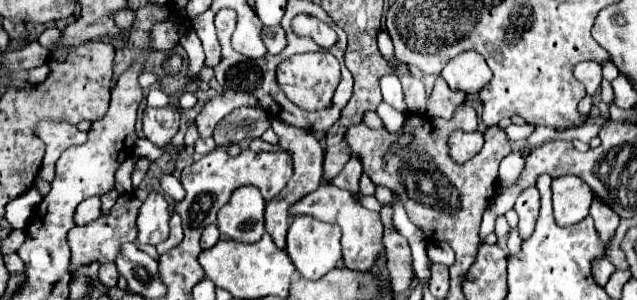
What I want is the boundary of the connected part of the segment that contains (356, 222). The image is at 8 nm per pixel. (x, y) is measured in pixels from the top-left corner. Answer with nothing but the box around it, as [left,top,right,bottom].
[289,181,383,271]

